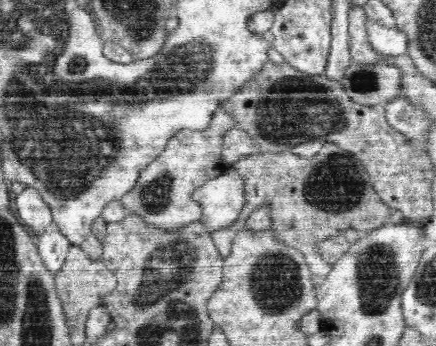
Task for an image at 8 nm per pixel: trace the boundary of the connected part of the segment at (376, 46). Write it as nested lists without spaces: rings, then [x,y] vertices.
[[[367,20],[366,30],[371,49],[374,49],[377,55],[408,55],[409,40],[401,29],[388,28],[373,20]]]

